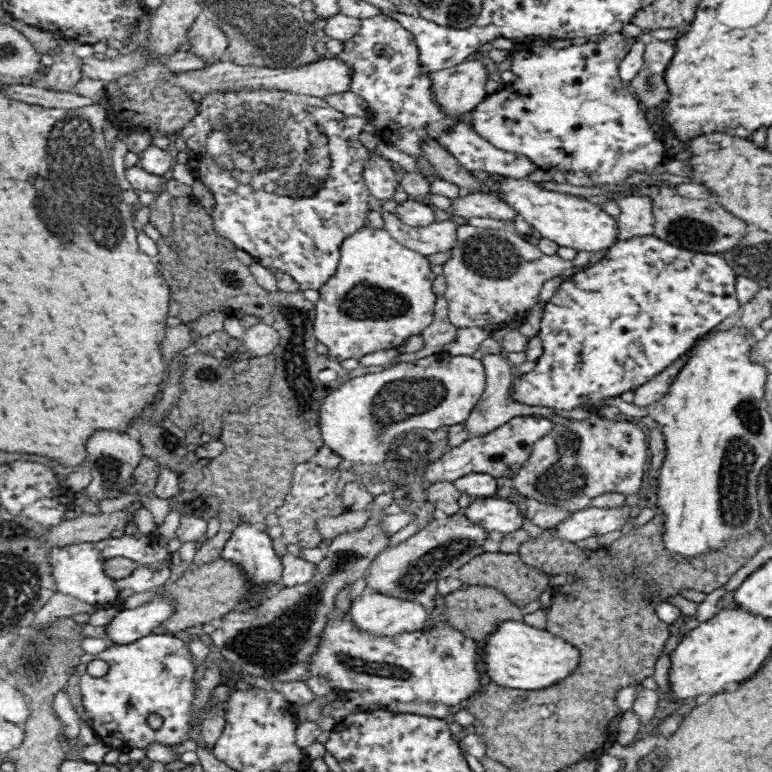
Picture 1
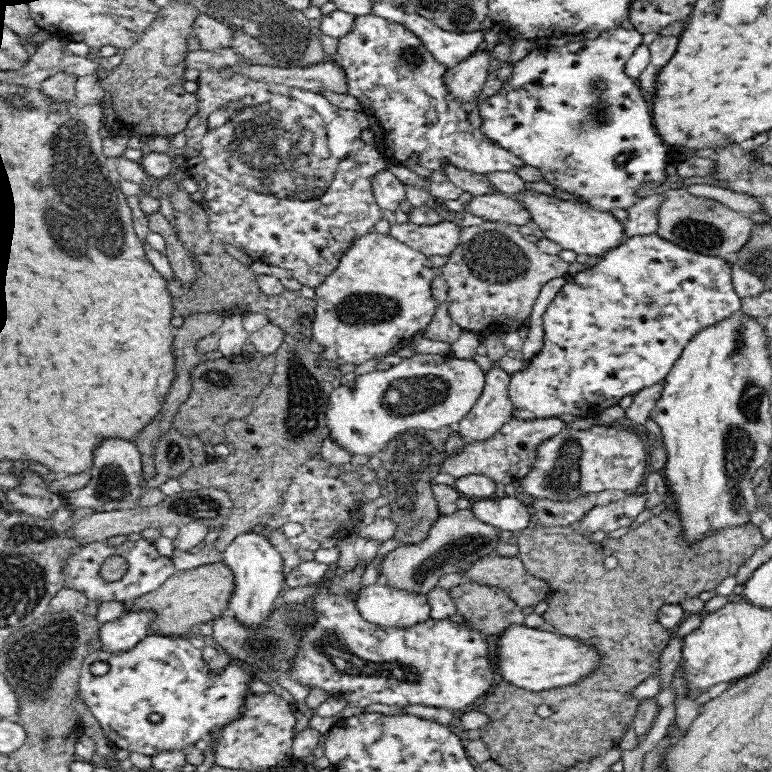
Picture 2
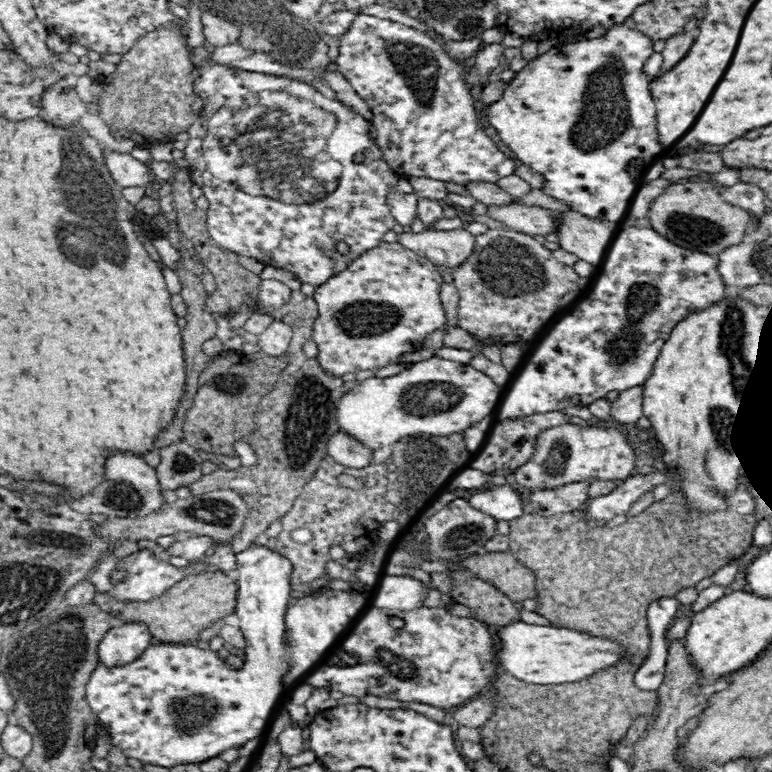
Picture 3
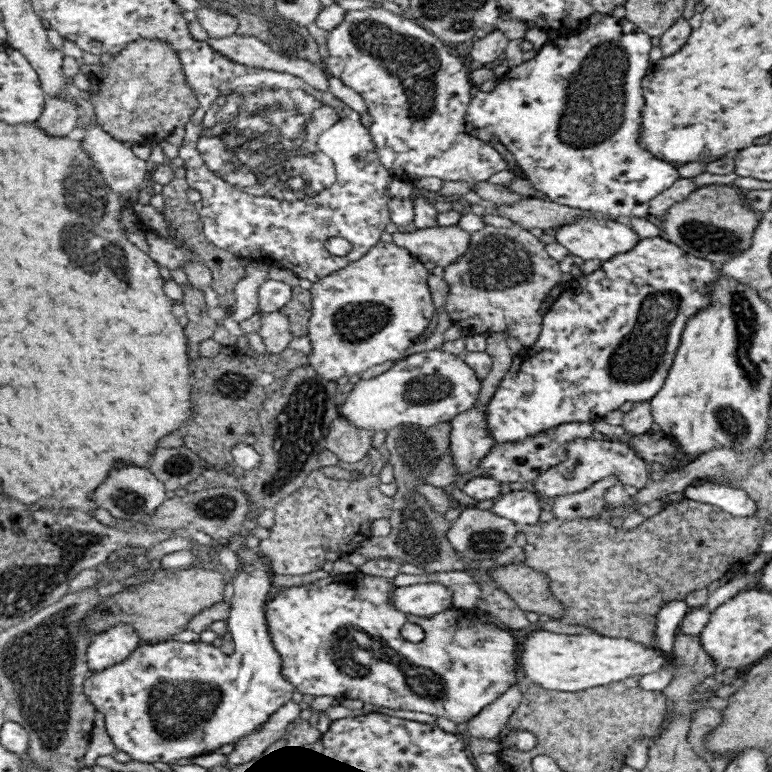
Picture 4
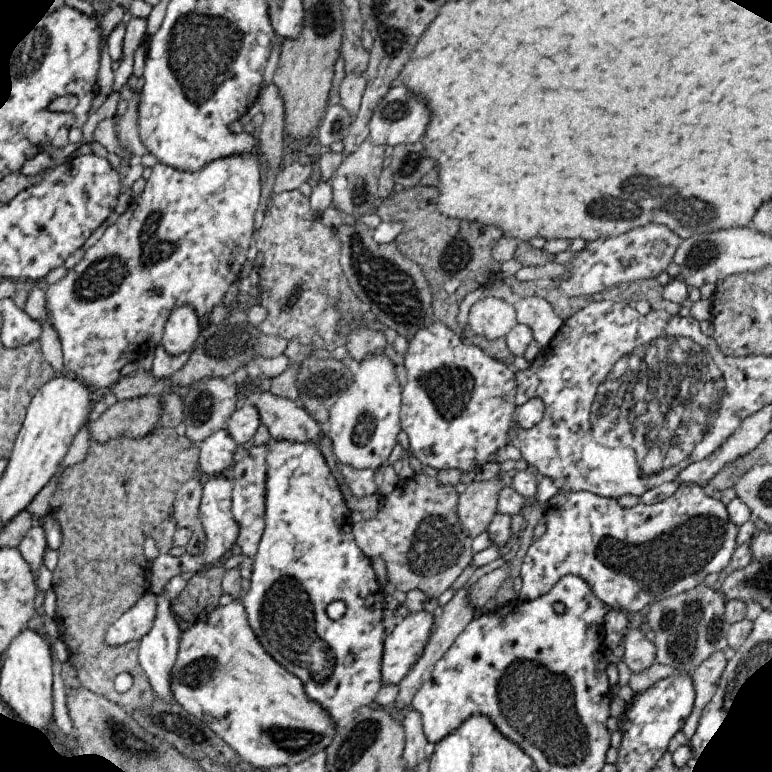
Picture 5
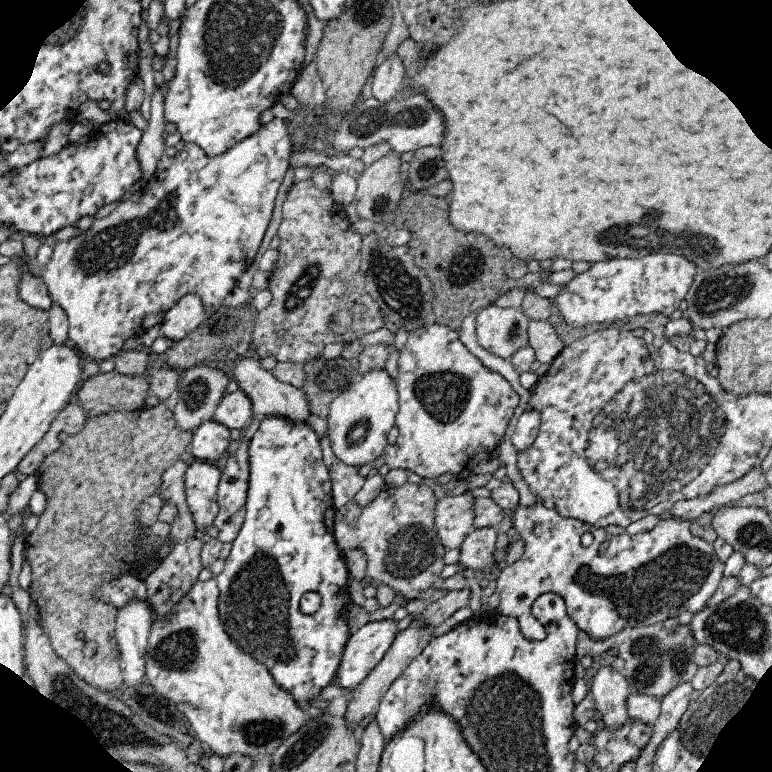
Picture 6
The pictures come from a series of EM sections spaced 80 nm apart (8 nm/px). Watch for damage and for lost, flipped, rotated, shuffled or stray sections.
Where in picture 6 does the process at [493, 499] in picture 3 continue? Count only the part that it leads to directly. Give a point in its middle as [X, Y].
[210, 441]

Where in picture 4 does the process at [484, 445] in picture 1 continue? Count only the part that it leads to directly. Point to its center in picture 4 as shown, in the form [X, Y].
[519, 462]

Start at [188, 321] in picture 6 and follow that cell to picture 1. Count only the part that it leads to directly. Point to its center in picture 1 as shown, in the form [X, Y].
[378, 614]

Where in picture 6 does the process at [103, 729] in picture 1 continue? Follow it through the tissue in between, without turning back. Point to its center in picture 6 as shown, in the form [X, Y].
[241, 45]

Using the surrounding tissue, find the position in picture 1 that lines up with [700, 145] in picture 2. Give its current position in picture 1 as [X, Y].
[700, 145]

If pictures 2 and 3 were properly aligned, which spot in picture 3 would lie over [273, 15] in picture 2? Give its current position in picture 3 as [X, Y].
[277, 18]

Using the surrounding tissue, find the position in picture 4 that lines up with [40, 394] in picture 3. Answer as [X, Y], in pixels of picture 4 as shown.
[36, 391]

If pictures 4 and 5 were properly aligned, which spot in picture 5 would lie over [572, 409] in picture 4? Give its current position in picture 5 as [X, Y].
[276, 538]

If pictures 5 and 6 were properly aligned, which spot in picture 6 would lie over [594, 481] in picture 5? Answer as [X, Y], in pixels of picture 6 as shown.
[581, 505]

